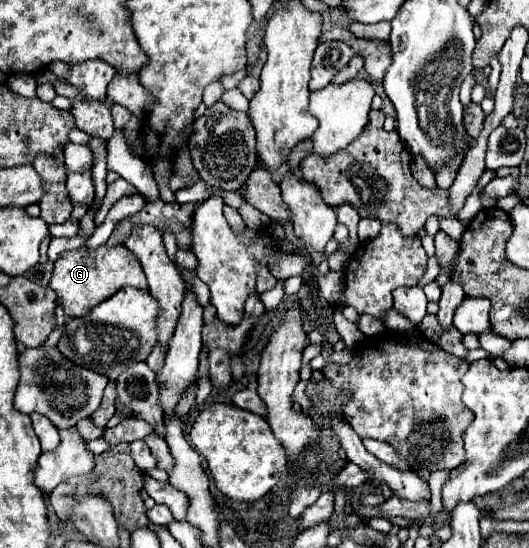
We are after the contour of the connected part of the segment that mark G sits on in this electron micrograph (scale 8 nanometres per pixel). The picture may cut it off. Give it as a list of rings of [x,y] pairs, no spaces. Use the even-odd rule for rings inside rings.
[[[98,247],[98,249],[76,249],[62,253],[54,263],[54,275],[50,279],[50,287],[56,291],[58,301],[68,317],[84,317],[96,303],[112,297],[122,287],[132,285],[138,289],[148,289],[146,275],[142,271],[140,261],[134,257],[130,249],[120,247]]]

